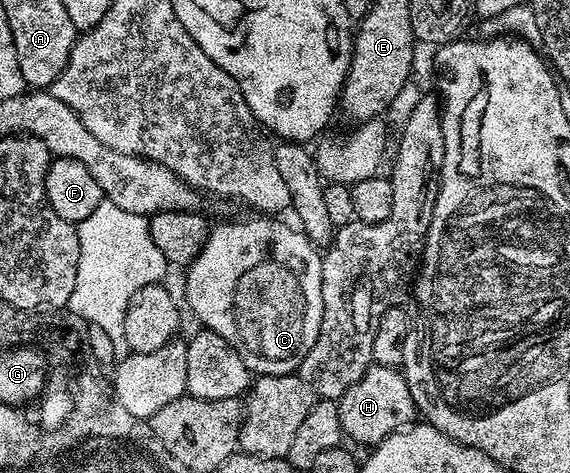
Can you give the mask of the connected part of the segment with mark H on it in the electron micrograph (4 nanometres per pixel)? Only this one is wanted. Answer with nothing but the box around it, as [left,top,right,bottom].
[337,363,417,445]

